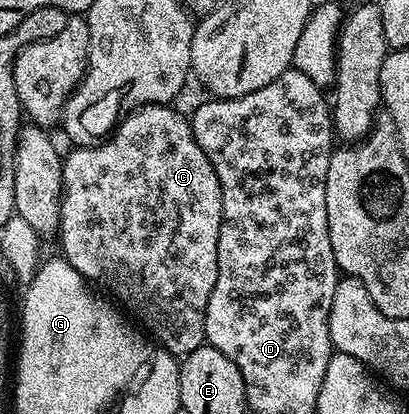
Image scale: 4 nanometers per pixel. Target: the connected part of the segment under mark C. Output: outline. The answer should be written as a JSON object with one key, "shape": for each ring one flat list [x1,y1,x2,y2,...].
{"shape":[[152,103,149,107,137,107,117,125,116,130,104,142,98,143,94,147,76,147,63,156,58,240,60,239,60,247,64,250,61,251,62,258,83,279,87,279,89,284,95,285,97,288,105,287,109,291,107,294,129,316,137,315,144,322,142,324,143,330,155,342,166,348,171,355,183,357,194,353,194,349,205,346,206,343,204,337,206,305,210,299,210,293,214,289,214,281,218,277,218,233,224,214,222,213,222,191,218,177,214,173,214,165,210,165,206,153,202,153,198,141,194,141,191,122,185,116,183,119,174,108,175,106,162,103]]}

